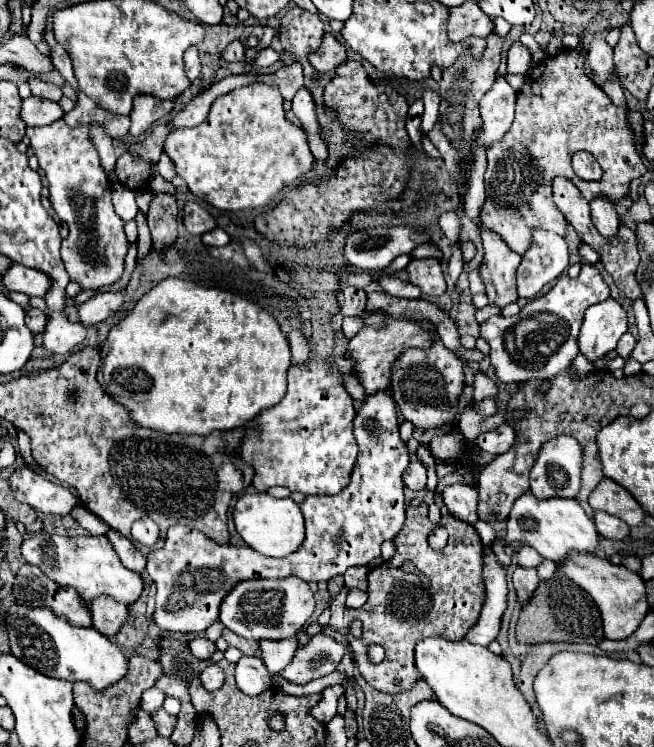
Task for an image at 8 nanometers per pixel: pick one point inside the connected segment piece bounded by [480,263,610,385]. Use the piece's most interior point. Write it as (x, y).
(538, 343)

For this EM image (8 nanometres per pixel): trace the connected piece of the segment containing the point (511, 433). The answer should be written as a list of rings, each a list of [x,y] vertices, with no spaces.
[[[500,425],[492,431],[478,435],[476,443],[478,443],[480,451],[500,455],[500,453],[506,453],[512,447],[514,439],[516,439],[516,427],[514,425]]]

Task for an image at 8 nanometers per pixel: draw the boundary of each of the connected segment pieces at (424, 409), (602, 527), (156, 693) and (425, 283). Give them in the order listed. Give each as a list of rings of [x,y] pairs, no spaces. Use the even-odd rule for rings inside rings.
[[[434,335],[434,341],[428,349],[406,349],[392,365],[392,397],[400,409],[400,415],[414,423],[414,427],[438,429],[440,425],[452,421],[452,417],[458,413],[458,397],[462,387],[464,365],[442,345],[438,335]]]
[[[602,511],[596,513],[594,523],[596,523],[598,533],[600,533],[602,537],[610,539],[610,541],[622,541],[622,539],[626,539],[628,533],[630,533],[630,527],[628,527],[622,519],[612,517],[612,515],[608,515],[608,513],[602,513]]]
[[[150,687],[150,689],[146,689],[146,691],[144,691],[140,707],[142,707],[148,715],[152,715],[154,711],[158,711],[158,709],[160,709],[160,705],[164,703],[164,699],[166,699],[166,695],[164,695],[160,689]]]
[[[428,257],[422,261],[414,261],[406,267],[408,271],[408,281],[416,287],[420,287],[422,295],[428,297],[440,297],[446,291],[446,281],[444,275],[440,273],[440,263],[434,257]]]

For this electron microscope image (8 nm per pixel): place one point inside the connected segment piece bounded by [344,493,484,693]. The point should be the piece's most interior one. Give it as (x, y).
(401, 608)

